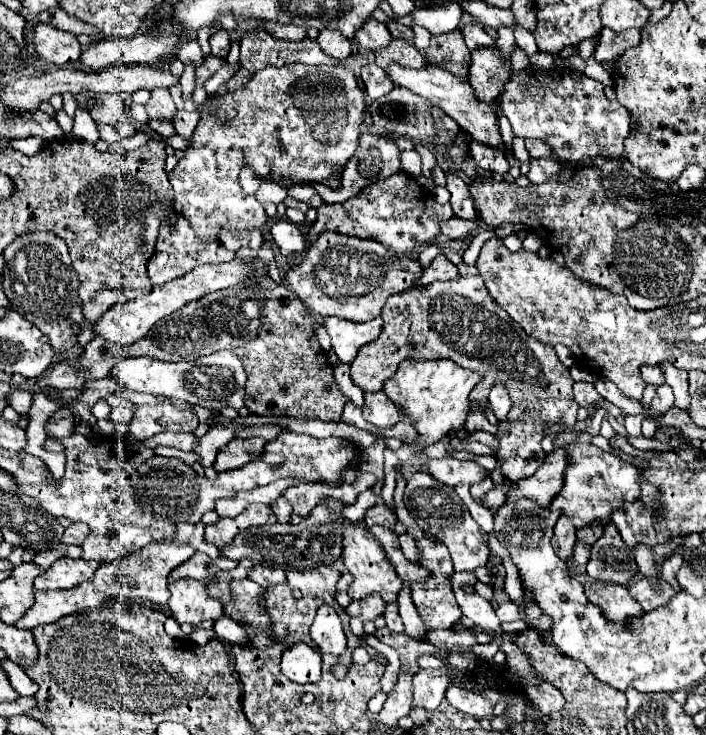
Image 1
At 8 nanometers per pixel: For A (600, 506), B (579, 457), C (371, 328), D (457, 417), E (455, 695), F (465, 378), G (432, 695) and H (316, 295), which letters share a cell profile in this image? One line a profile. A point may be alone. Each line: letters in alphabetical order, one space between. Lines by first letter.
A B
C
D F
E
G
H

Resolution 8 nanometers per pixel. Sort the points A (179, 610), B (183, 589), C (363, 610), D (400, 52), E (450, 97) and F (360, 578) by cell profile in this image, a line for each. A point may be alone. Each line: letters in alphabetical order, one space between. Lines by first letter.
A B
C
D
E
F

